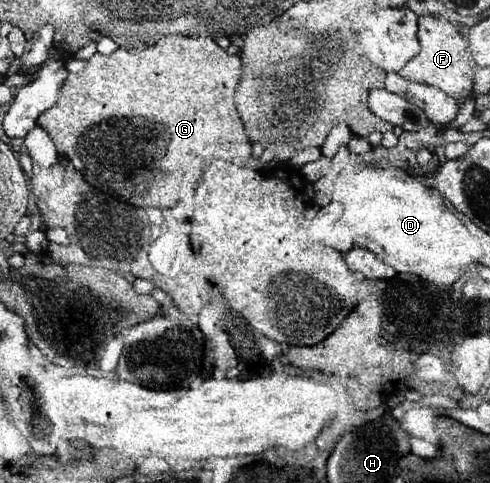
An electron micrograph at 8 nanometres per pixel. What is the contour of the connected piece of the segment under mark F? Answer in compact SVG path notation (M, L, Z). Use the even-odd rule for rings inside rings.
M422 16L418 18L418 42L420 42L420 54L408 60L408 64L400 70L400 74L406 80L436 86L456 100L467 98L474 83L472 54L468 50L468 40L462 36L460 28L436 16Z

